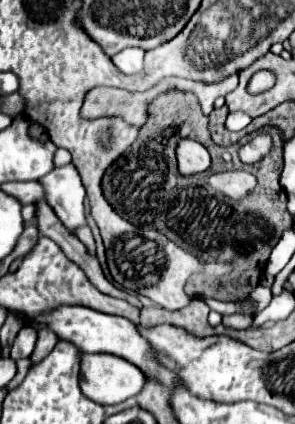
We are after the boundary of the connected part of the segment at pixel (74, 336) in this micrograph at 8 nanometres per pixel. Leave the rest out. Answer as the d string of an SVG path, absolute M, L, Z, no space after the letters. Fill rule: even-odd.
M60 306L60 308L54 308L54 312L44 312L44 316L38 316L34 320L30 320L28 324L36 330L44 330L44 328L52 330L60 340L78 344L78 348L82 352L108 352L108 354L126 358L128 362L136 364L144 374L156 376L164 384L170 384L170 388L172 388L172 380L178 380L178 376L174 372L168 372L166 368L162 368L156 362L150 344L140 336L136 326L130 324L130 320L124 320L120 316L102 314L102 312L84 308L84 306Z

